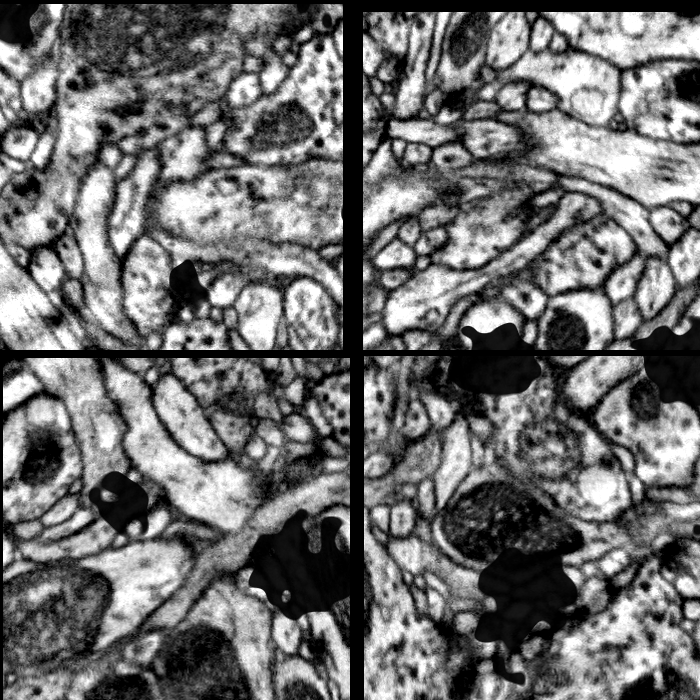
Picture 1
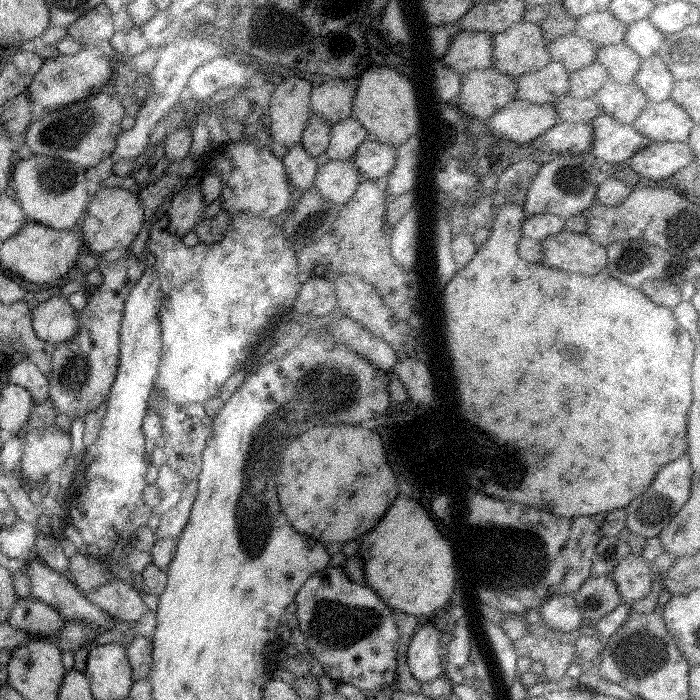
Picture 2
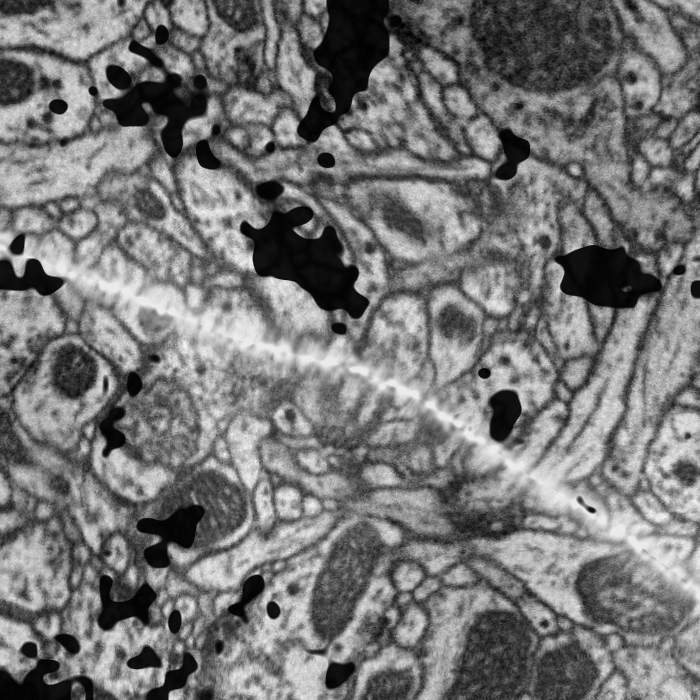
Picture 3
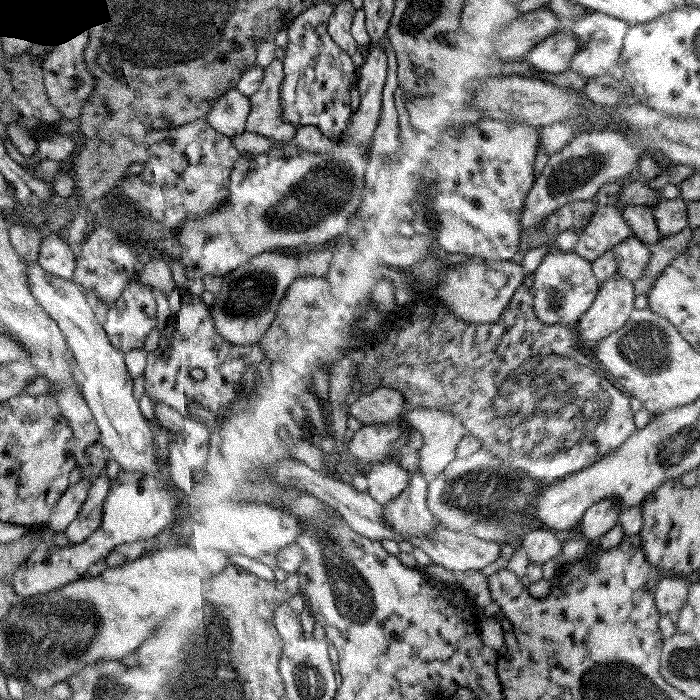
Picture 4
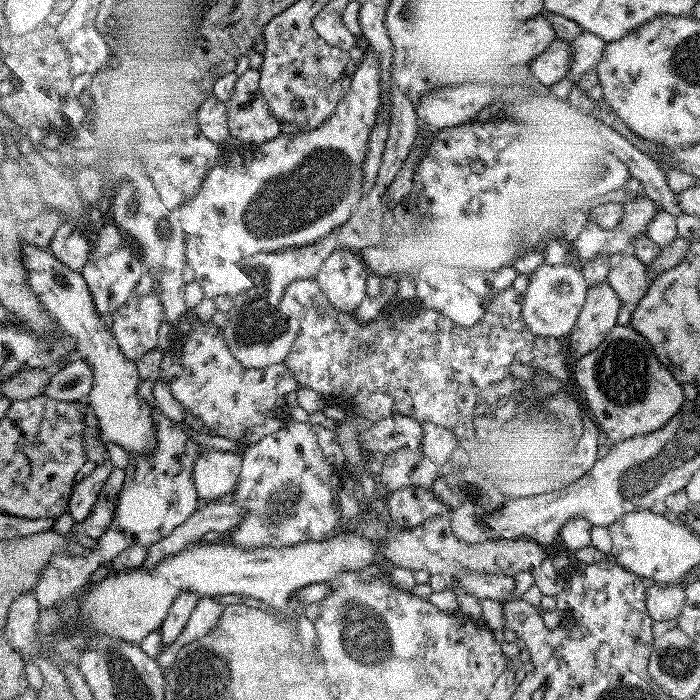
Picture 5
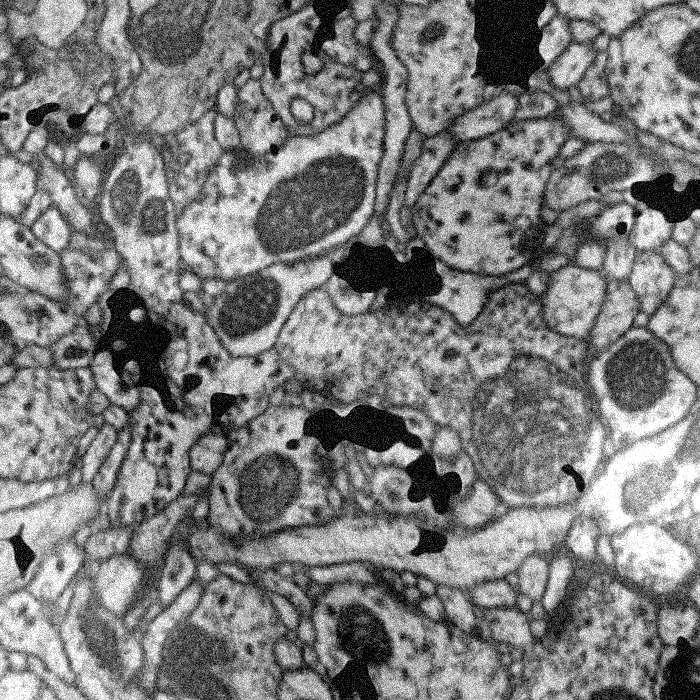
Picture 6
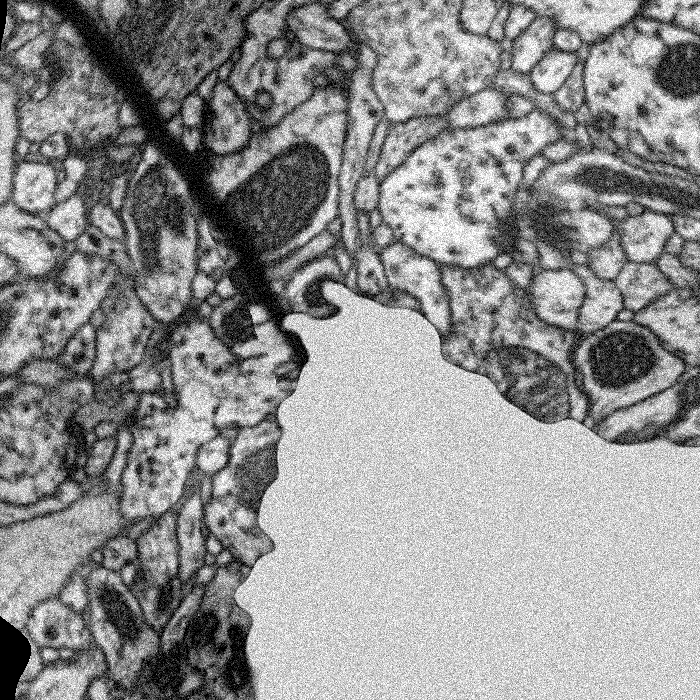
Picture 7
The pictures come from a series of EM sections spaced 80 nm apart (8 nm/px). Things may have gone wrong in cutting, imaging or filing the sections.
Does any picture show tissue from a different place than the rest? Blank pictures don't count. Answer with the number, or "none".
2

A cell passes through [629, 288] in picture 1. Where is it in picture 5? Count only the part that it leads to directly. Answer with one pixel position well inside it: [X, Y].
[593, 240]

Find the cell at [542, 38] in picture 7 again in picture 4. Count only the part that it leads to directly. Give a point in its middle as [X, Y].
[521, 37]

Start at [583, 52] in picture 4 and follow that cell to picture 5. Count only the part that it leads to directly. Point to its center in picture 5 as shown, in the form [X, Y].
[587, 49]

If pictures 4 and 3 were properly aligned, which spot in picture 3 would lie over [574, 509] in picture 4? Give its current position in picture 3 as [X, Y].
[135, 539]

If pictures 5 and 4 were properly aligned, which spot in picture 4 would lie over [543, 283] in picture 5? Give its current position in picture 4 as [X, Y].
[557, 272]

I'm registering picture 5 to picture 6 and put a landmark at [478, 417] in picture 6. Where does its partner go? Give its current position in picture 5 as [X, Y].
[476, 421]

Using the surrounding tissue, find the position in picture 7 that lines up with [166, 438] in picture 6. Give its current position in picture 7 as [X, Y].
[166, 444]

